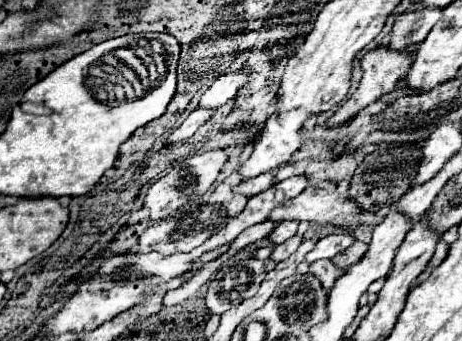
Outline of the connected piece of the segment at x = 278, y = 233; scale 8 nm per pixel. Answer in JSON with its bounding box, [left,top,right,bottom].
[269,221,299,245]

